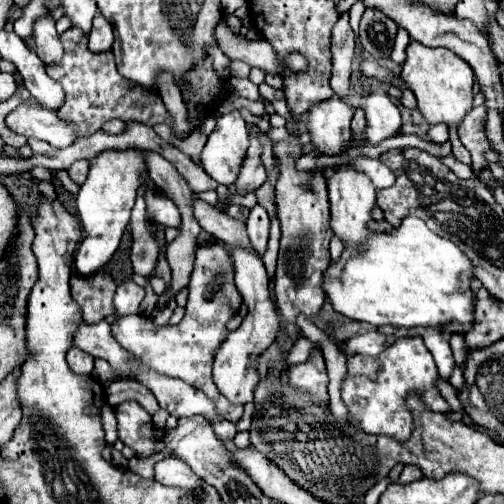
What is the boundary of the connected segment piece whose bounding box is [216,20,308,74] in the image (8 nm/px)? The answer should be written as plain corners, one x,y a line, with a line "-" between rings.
224,20
216,28
216,38
220,50
230,60
242,60
252,68
260,68
270,74
282,74
286,70
298,74
308,70
308,60
300,52
288,52
280,56
268,40
248,40
244,36
234,36

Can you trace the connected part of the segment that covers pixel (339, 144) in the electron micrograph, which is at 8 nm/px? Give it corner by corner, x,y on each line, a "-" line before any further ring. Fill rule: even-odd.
330,98
312,104
312,108
308,108
306,114
306,128
314,150
324,156
344,158
344,154
352,148
350,120
354,108
338,98

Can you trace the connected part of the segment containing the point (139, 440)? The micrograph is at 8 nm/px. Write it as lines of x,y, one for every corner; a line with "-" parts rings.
122,402
114,408
114,412
118,420
118,436
136,452
136,458
146,460
154,456
154,446
158,440
152,434
152,416
138,402

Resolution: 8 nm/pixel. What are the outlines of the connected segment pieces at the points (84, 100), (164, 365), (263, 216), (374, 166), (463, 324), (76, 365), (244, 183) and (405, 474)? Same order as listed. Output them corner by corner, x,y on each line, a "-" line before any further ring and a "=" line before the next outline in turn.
76,28
66,30
60,36
60,40
64,46
64,60
56,68
46,68
46,72
52,80
60,82
66,92
66,98
58,110
58,116
62,120
74,122
78,126
80,136
90,136
90,134
98,132
102,128
102,124
112,118
118,118
124,122
136,120
136,122
142,122
148,126
154,126
158,122
166,122
166,124
172,122
168,112
166,112
166,120
164,120
164,104
162,104
158,92
140,88
136,82
124,80
116,72
114,56
110,50
100,52
100,54
90,52
88,40
80,40
80,32
76,32
=
216,242
212,248
198,248
196,250
196,264
190,278
190,294
186,304
186,314
180,324
166,324
156,326
152,324
150,316
118,316
116,324
112,324
112,336
116,336
118,344
130,350
138,360
142,360
148,368
156,370
162,376
184,380
186,384
202,390
206,396
216,400
220,414
236,424
244,412
242,404
232,404
226,396
220,394
218,386
212,378
212,364
218,346
228,338
228,322
238,314
242,306
242,298
236,292
232,280
232,260
228,260
228,252
224,244
=
254,206
246,220
246,228
248,228
248,238
252,248
258,252
258,256
264,256
268,244
268,228
270,228
268,212
262,206
=
356,156
356,160
352,162
352,166
358,170
358,172
364,172
370,182
374,184
376,190
382,190
382,188
390,188
394,184
394,172
384,166
378,158
368,158
368,156
=
406,216
400,228
392,234
372,234
368,252
364,256
342,254
338,264
328,268
328,298
336,312
346,318
368,322
372,326
398,326
398,328
436,328
442,332
466,334
474,328
474,292
470,288
474,266
470,258
450,240
428,230
424,220
=
72,346
66,354
66,362
72,368
72,372
76,374
90,374
94,370
94,358
88,356
86,352
82,352
80,348
=
250,138
250,148
246,152
246,158
242,162
240,174
234,182
236,194
244,196
248,192
256,192
266,182
266,170
260,160
260,144
256,138
=
405,465
403,471
400,474
398,483
407,484
420,479
422,475
422,472
416,466

